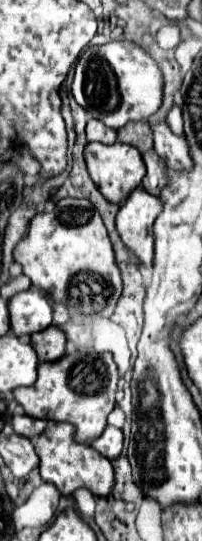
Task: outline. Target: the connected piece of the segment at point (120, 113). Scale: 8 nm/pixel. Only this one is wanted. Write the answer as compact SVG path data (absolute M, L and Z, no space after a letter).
M113 41L99 47L89 47L81 53L75 77L73 97L85 109L89 119L103 121L111 129L121 129L131 121L147 121L161 107L163 77L155 61L137 45Z

